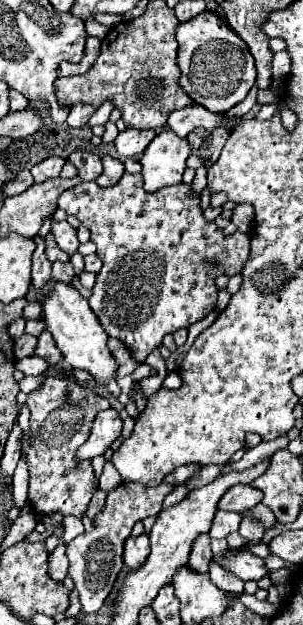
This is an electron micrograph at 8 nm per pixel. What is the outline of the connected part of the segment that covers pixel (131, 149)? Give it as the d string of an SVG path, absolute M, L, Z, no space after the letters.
M125 129L117 135L113 143L121 157L139 159L155 135L157 135L155 131L147 131L147 129Z

